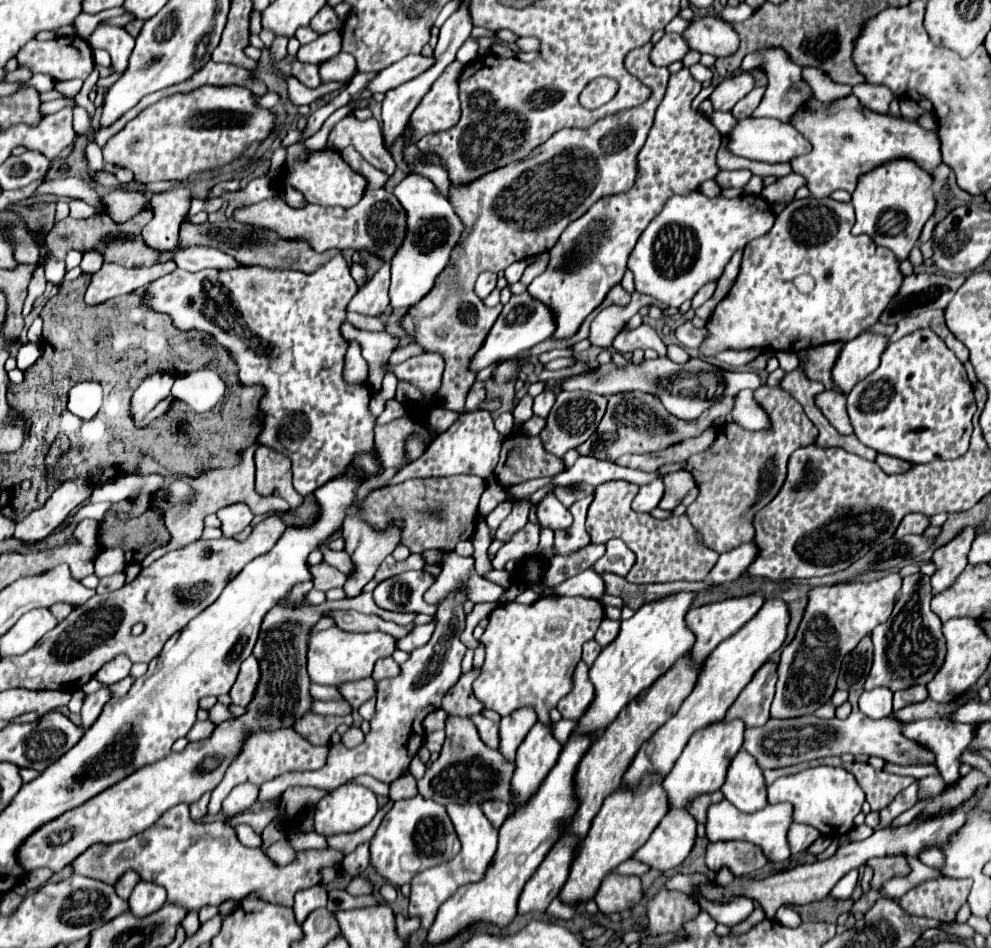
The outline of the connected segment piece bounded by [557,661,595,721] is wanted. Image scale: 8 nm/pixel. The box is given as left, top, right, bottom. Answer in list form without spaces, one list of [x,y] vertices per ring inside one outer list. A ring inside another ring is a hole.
[[[581,661],[573,673],[573,689],[567,697],[563,697],[557,705],[559,713],[563,715],[563,719],[573,719],[577,721],[585,709],[589,707],[589,703],[593,701],[593,683],[589,681],[589,675],[587,675],[589,667]]]

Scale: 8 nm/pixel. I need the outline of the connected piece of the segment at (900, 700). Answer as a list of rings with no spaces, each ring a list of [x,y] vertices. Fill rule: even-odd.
[[[913,685],[909,689],[901,689],[893,695],[893,709],[903,709],[905,705],[911,705],[911,703],[917,703],[917,701],[923,701],[927,699],[927,687],[925,685]]]

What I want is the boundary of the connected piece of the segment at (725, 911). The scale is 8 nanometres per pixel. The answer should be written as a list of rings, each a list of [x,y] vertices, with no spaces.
[[[745,897],[731,899],[729,903],[709,903],[709,899],[701,899],[701,909],[707,911],[717,923],[737,925],[753,911],[753,901]]]

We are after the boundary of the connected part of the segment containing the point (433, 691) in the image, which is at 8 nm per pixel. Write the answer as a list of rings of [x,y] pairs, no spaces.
[[[453,593],[443,603],[439,603],[435,613],[437,627],[433,639],[411,653],[411,657],[401,665],[401,675],[377,683],[377,713],[371,719],[371,733],[365,735],[365,741],[361,745],[357,745],[355,749],[345,749],[343,743],[339,743],[329,749],[329,757],[323,769],[305,773],[285,773],[277,779],[263,783],[257,801],[261,805],[267,805],[281,797],[285,789],[295,785],[311,785],[331,791],[357,775],[371,775],[383,783],[395,781],[411,763],[411,759],[423,743],[421,723],[425,715],[441,707],[441,699],[445,697],[449,687],[457,683],[461,675],[461,661],[467,651],[467,647],[459,641],[459,633],[465,627],[465,609],[461,607],[463,601],[465,597],[461,593]]]

